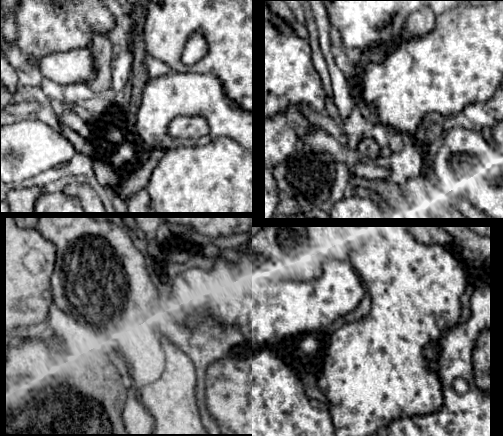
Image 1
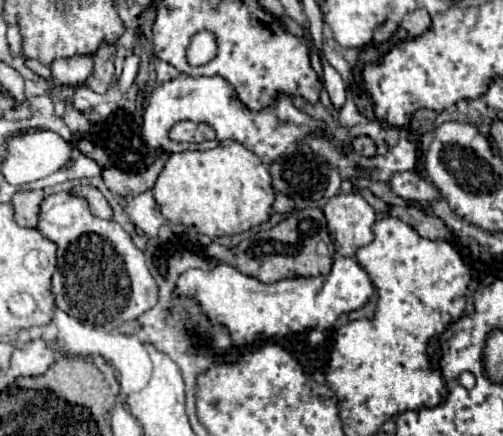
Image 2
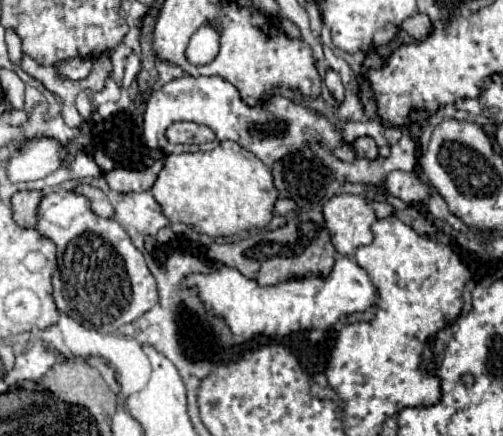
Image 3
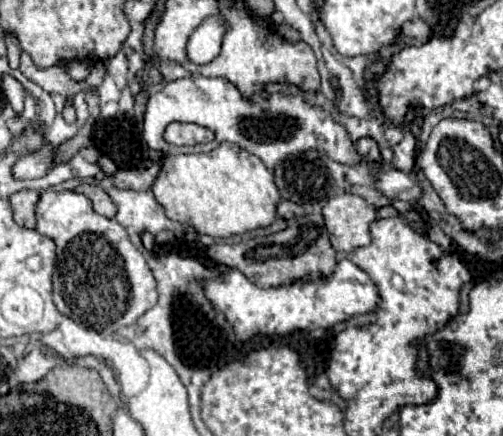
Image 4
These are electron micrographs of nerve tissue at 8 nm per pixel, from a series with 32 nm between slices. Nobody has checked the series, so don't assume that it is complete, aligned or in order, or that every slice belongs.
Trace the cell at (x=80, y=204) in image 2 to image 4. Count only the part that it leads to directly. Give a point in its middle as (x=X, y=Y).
(x=100, y=279)

